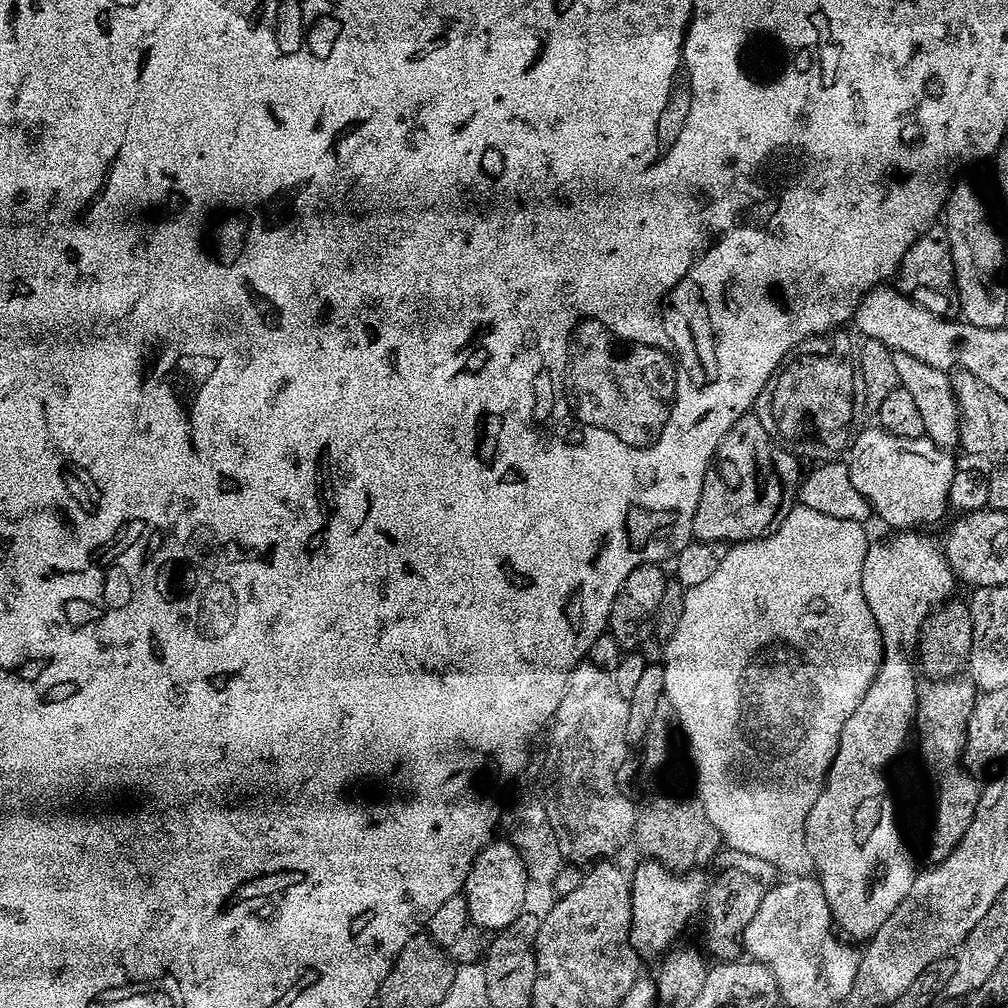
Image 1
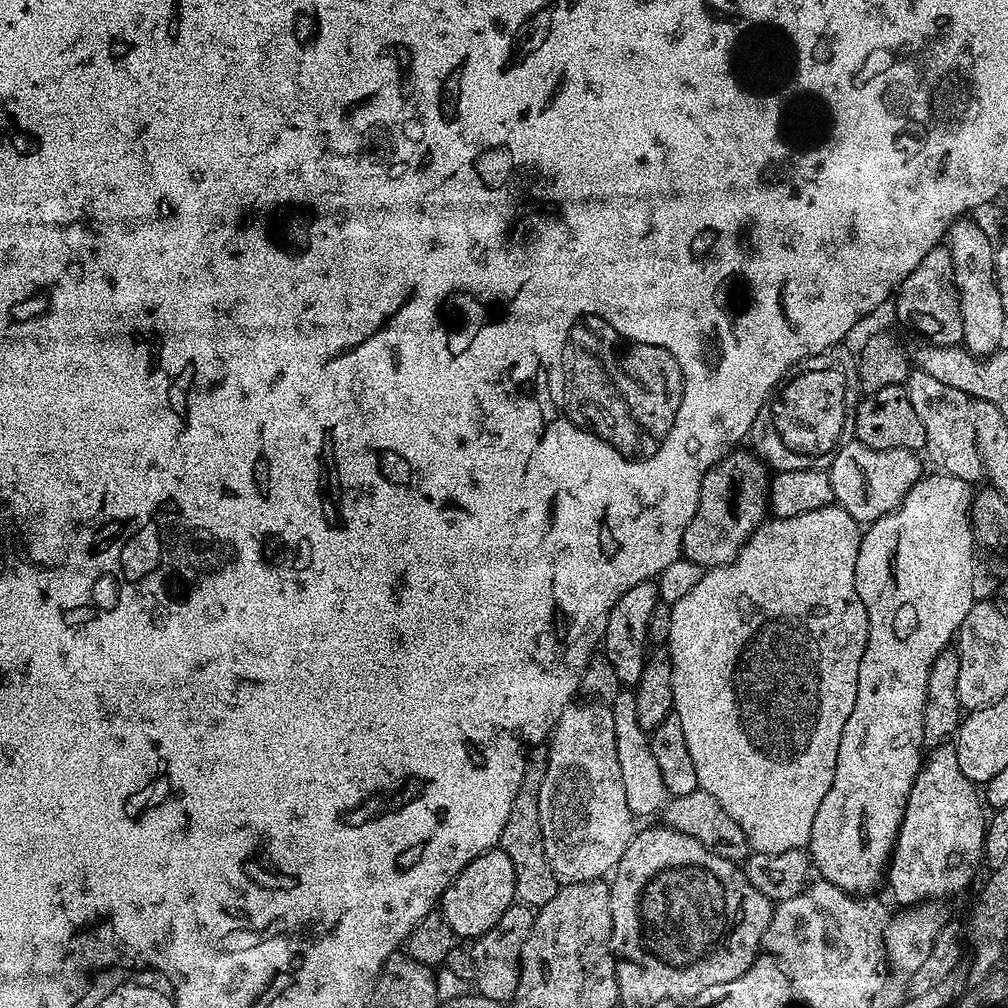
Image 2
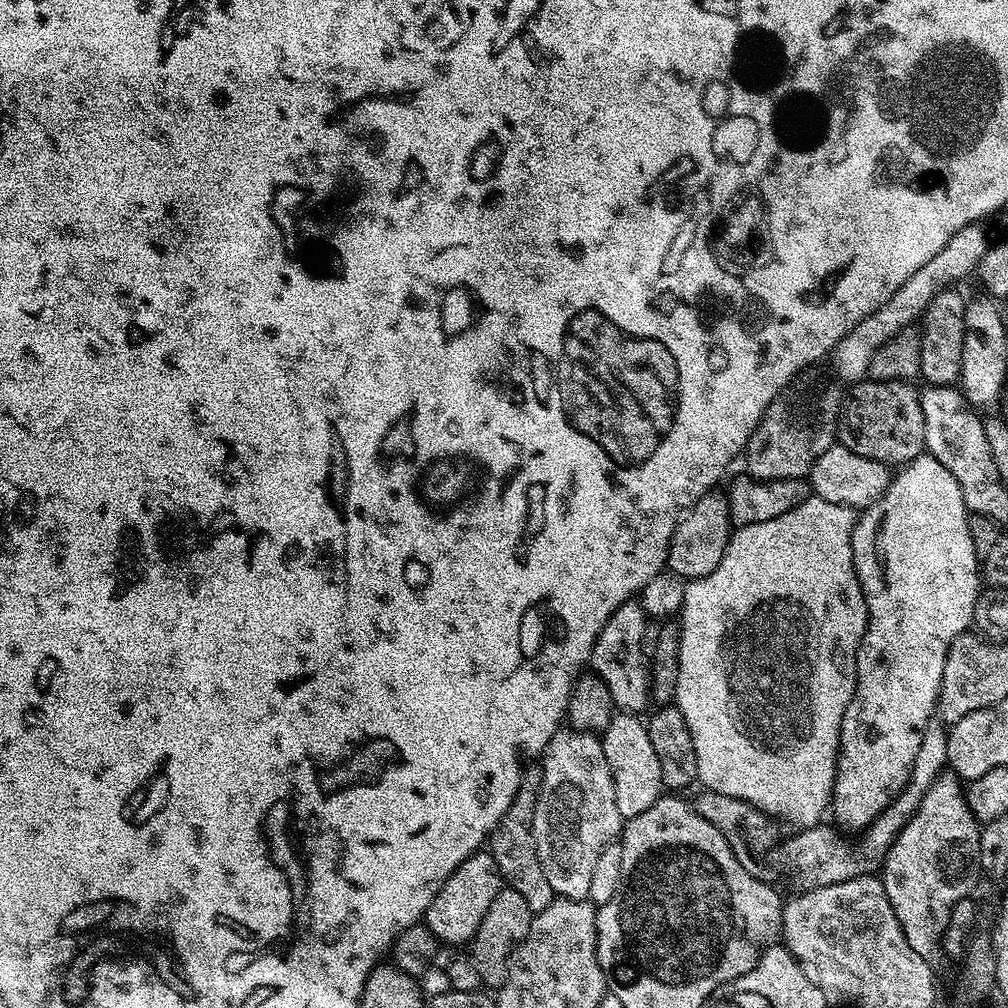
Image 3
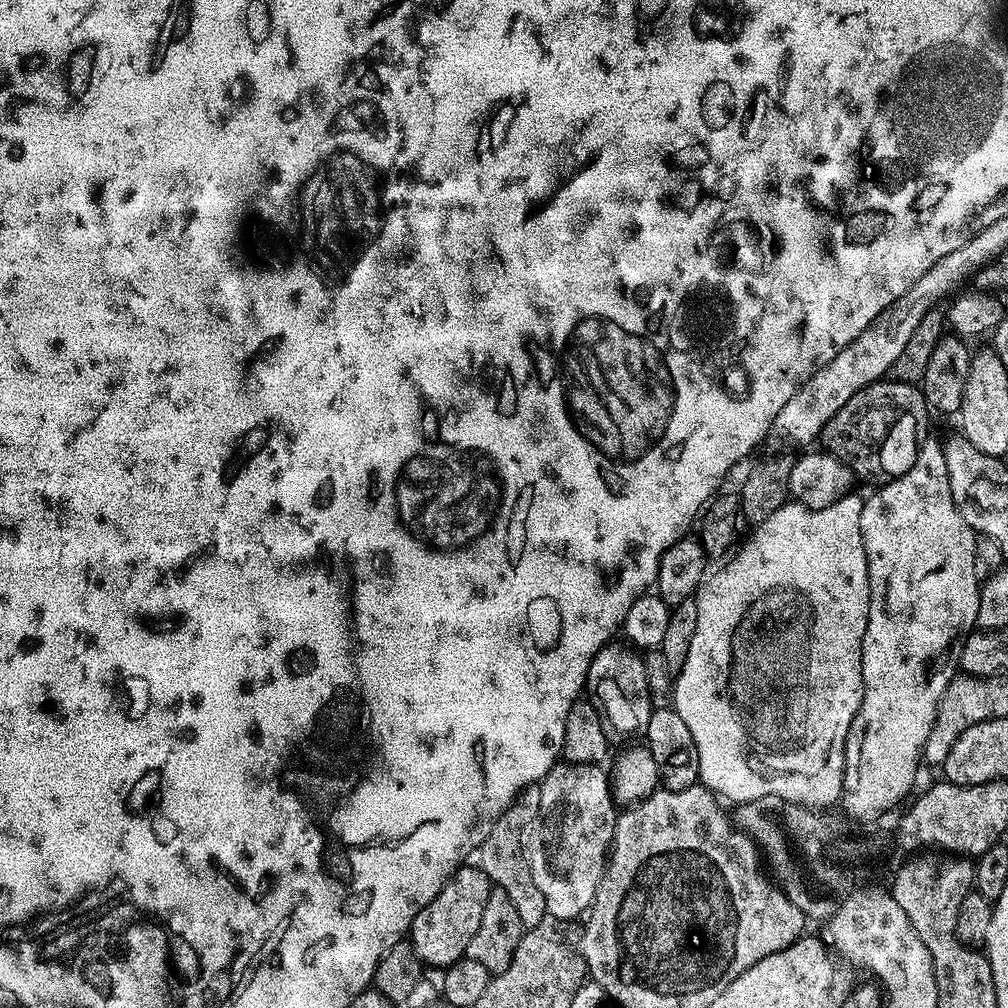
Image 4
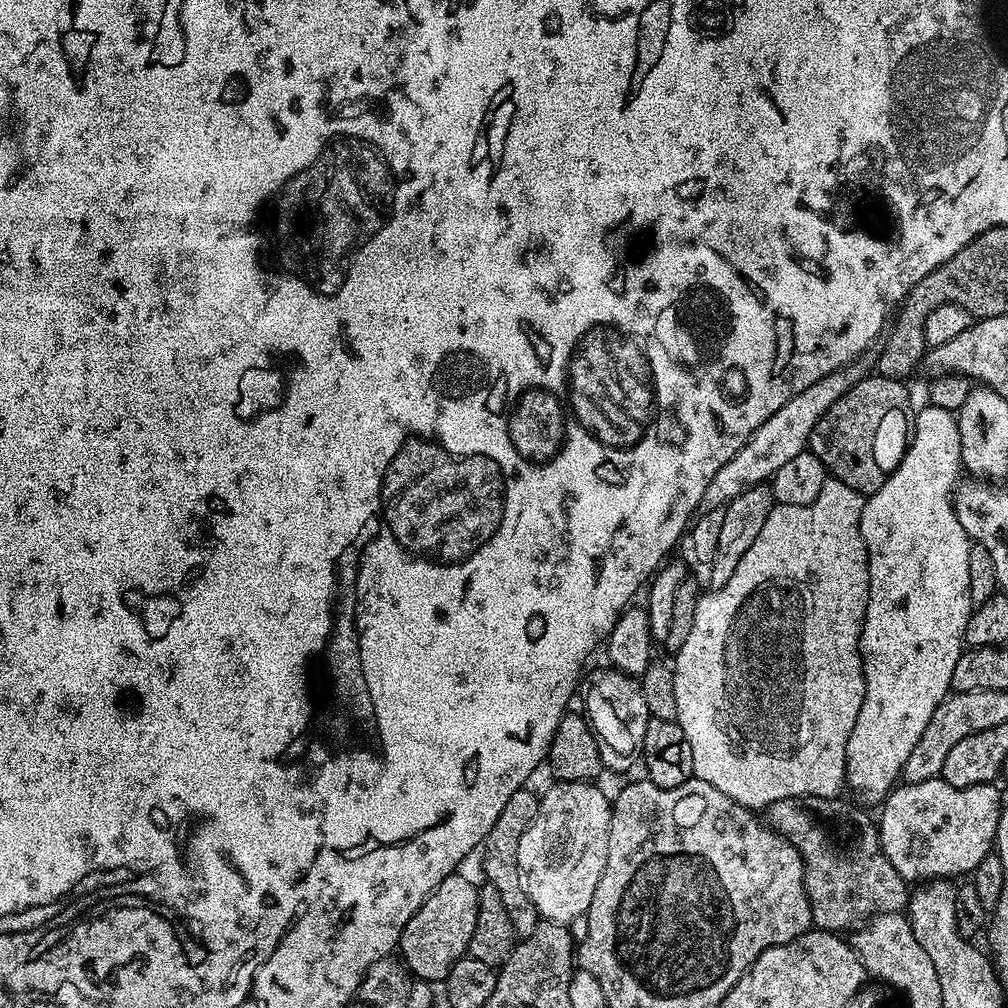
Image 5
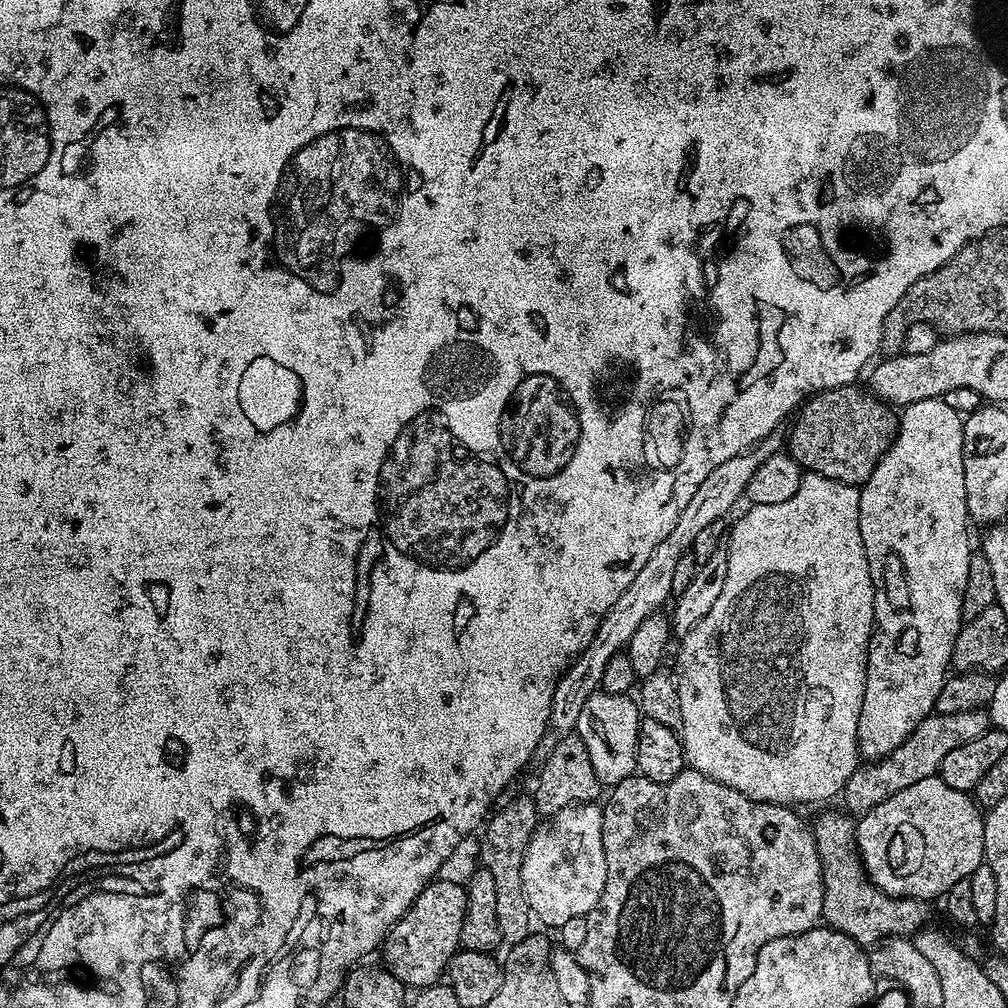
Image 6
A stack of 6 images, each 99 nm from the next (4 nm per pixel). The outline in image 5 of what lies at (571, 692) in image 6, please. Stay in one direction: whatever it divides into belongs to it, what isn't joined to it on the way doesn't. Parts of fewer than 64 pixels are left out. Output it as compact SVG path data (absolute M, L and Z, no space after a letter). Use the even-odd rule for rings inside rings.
M853 362L845 368L832 372L826 378L819 379L814 386L796 392L790 401L782 406L781 410L772 414L750 436L747 442L743 444L742 449L738 450L734 457L730 458L725 466L722 466L721 470L715 472L709 486L706 486L703 507L705 509L723 508L731 500L738 498L738 494L742 494L756 484L769 481L771 476L782 466L786 466L792 458L796 458L798 454L805 451L809 436L813 432L814 426L821 420L822 414L838 398L848 393L858 381L864 379L866 369L862 365L863 363Z

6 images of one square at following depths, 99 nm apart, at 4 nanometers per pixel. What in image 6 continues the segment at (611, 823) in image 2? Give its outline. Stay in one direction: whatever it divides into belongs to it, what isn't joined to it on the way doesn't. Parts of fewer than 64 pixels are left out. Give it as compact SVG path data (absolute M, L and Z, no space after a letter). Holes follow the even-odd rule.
M599 803L571 804L569 808L563 808L555 812L547 822L537 827L536 833L530 838L526 846L526 854L522 862L522 890L526 894L526 902L532 907L532 915L537 921L544 924L568 924L571 920L587 917L589 912L594 911L598 898L602 898L602 890L606 886L606 850L602 846L602 818L604 817L603 807Z

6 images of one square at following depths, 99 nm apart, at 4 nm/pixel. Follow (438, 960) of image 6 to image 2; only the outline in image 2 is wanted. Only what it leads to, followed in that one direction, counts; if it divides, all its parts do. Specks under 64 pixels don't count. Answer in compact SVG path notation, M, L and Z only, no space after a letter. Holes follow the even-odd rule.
M493 846L478 854L454 878L442 897L442 913L456 938L475 938L486 934L502 914L516 900L514 862L499 848Z

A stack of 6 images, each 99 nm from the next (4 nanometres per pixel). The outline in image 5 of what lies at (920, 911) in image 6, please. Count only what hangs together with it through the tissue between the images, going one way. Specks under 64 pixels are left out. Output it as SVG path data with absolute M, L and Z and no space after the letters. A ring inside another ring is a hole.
M801 796L795 800L782 798L769 804L766 809L767 823L771 824L775 832L789 840L804 860L804 885L812 907L813 925L837 934L843 933L843 928L855 929L871 921L872 917L879 916L881 912L904 912L910 895L909 881L901 878L898 870L890 866L890 858L886 858L882 850L877 821L873 817L871 820L863 812L863 807L855 808L854 805L839 800L822 796Z

